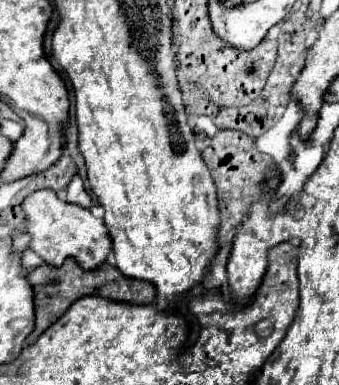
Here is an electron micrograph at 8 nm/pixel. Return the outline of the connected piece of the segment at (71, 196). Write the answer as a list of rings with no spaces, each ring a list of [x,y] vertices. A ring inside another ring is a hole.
[[[76,175],[76,177],[70,181],[70,185],[68,185],[68,189],[66,189],[66,201],[68,201],[68,203],[76,203],[76,205],[82,205],[82,207],[90,207],[90,205],[92,205],[92,197],[86,193],[80,175]]]

